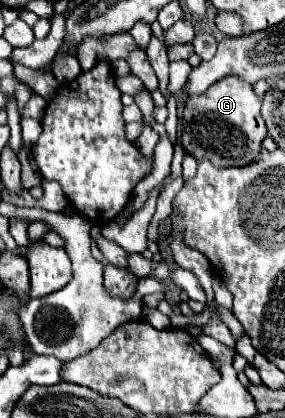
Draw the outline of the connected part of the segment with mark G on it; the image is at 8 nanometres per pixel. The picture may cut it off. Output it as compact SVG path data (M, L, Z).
M236 76L218 80L204 94L186 100L182 112L180 146L198 162L210 160L218 168L250 164L262 150L262 140L266 138L266 124L260 116L260 104L262 100L244 80Z

